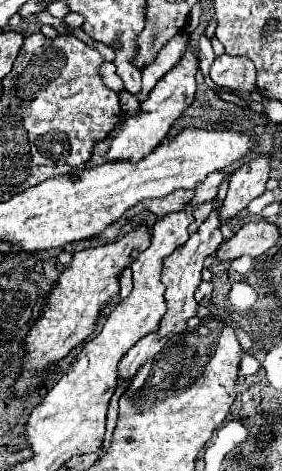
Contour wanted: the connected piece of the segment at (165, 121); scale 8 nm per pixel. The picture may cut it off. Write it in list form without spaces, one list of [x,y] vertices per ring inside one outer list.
[[[187,44],[181,60],[155,84],[149,98],[145,102],[141,102],[141,114],[123,118],[117,124],[117,128],[113,132],[109,132],[109,136],[103,142],[95,144],[95,152],[93,152],[93,158],[87,162],[87,168],[107,164],[107,162],[117,162],[117,160],[135,162],[135,160],[141,160],[143,156],[147,156],[149,152],[153,152],[153,148],[157,148],[161,144],[161,140],[167,136],[171,124],[183,114],[183,110],[187,106],[191,106],[193,96],[195,96],[197,70],[199,70],[199,66],[197,66],[195,48],[191,44]]]

